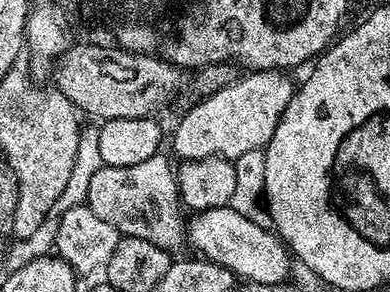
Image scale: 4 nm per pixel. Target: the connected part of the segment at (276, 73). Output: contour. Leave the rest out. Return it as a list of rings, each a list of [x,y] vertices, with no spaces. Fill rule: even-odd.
[[[280,69],[255,70],[238,77],[237,81],[221,91],[215,92],[209,98],[198,102],[196,106],[186,109],[181,115],[181,123],[173,134],[173,150],[178,159],[190,162],[196,158],[228,158],[237,159],[245,152],[260,150],[269,145],[271,136],[287,108],[287,104],[294,101],[295,82],[288,78],[288,73]]]

